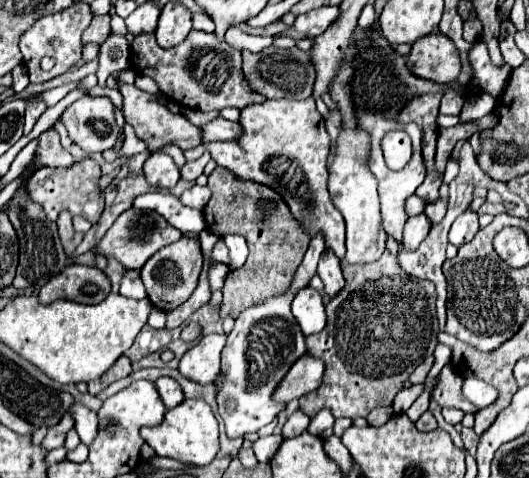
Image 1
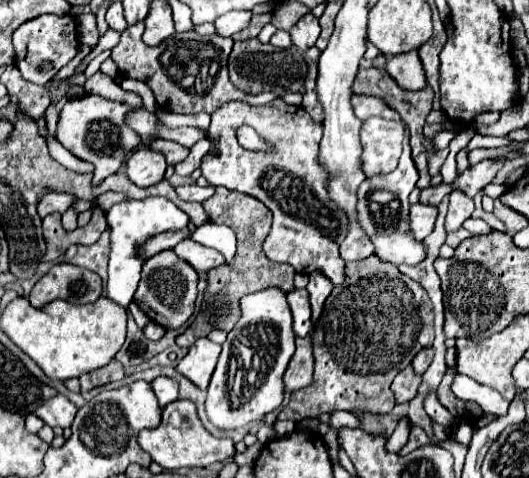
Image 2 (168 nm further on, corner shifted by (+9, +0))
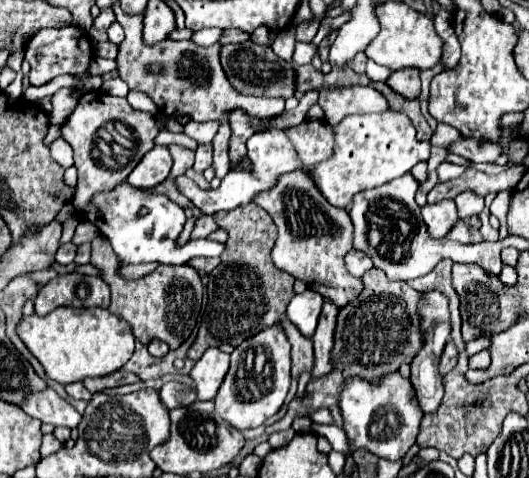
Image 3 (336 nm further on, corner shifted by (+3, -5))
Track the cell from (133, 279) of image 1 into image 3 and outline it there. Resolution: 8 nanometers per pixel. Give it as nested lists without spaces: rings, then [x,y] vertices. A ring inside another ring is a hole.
[[[123,182],[111,192],[95,194],[85,218],[93,222],[99,232],[111,242],[117,258],[121,264],[187,264],[189,258],[197,256],[221,256],[225,252],[225,244],[203,238],[203,240],[189,240],[185,246],[175,248],[175,240],[183,230],[185,224],[185,210],[171,202],[163,194],[143,194],[141,190]],[[141,206],[147,208],[147,214],[139,214]]]

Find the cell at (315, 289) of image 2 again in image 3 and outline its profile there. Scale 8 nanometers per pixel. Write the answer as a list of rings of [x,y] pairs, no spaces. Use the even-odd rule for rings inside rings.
[[[323,300],[323,310],[319,318],[319,326],[313,334],[315,344],[315,368],[313,376],[323,376],[331,372],[331,348],[333,348],[333,330],[335,330],[335,318],[339,308],[333,306],[333,302]]]

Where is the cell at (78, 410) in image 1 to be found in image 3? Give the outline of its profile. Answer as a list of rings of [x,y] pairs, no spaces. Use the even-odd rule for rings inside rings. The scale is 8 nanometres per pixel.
[[[51,388],[45,392],[29,394],[29,398],[25,398],[21,408],[25,414],[41,420],[43,424],[67,426],[67,428],[73,429],[81,420],[81,414]]]

